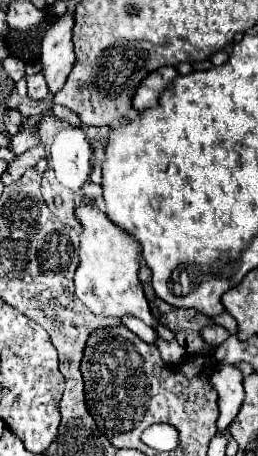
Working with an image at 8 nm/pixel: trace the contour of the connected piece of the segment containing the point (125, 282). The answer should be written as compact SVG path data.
M81 199L81 203L75 207L75 217L83 227L79 235L81 261L73 275L75 295L95 315L107 315L117 319L123 315L133 315L153 327L157 321L151 315L149 303L143 295L143 287L139 281L139 263L141 263L139 243L135 243L135 239L129 237L127 231L115 225L107 217L107 213L97 207L97 203L87 203L85 199Z

